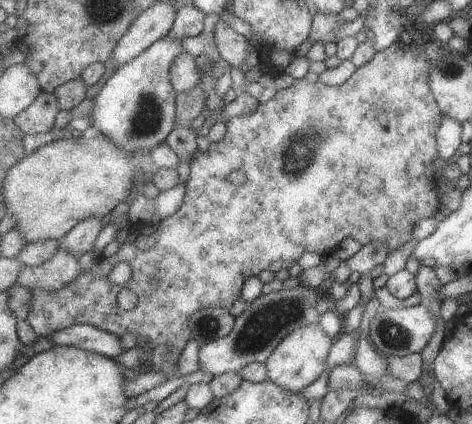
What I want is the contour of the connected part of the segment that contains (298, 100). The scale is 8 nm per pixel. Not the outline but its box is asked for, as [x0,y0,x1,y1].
[29,39,444,379]

